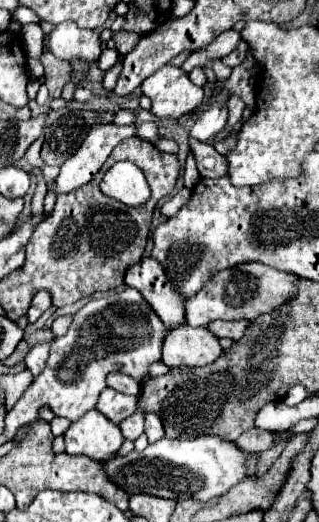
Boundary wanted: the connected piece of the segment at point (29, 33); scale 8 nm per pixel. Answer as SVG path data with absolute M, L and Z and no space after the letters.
M38 23L22 25L20 37L22 37L22 41L24 41L24 51L26 51L26 55L30 55L30 57L40 57L42 47L44 47L44 33L42 33L40 25L38 25Z

